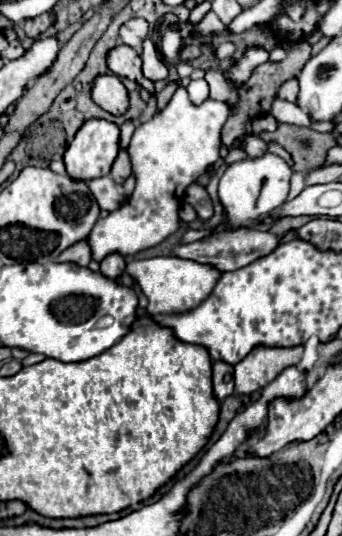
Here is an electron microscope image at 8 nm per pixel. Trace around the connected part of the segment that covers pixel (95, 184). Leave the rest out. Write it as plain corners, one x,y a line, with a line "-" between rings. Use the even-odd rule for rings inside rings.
100,176
100,178
90,180
88,188
94,194
94,198
102,210
114,212
124,202
124,196
120,194
118,186
114,184
114,180
110,176

